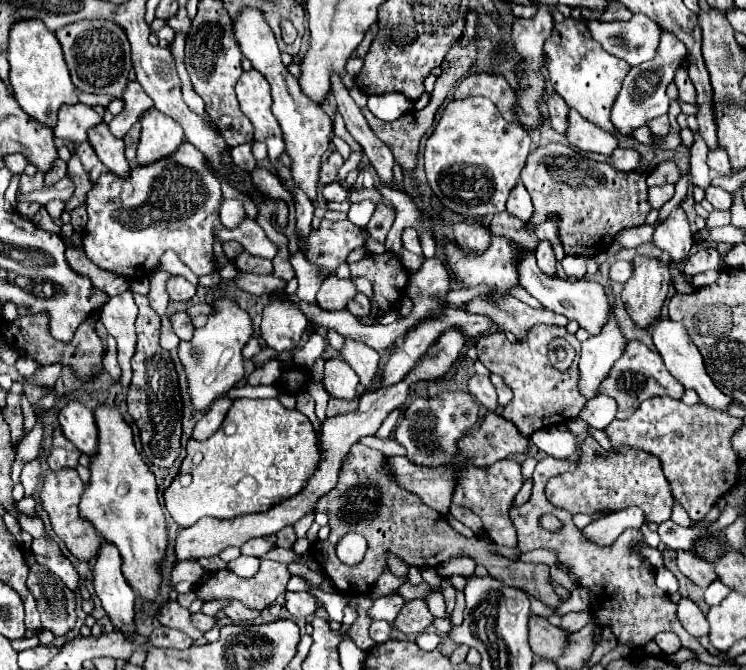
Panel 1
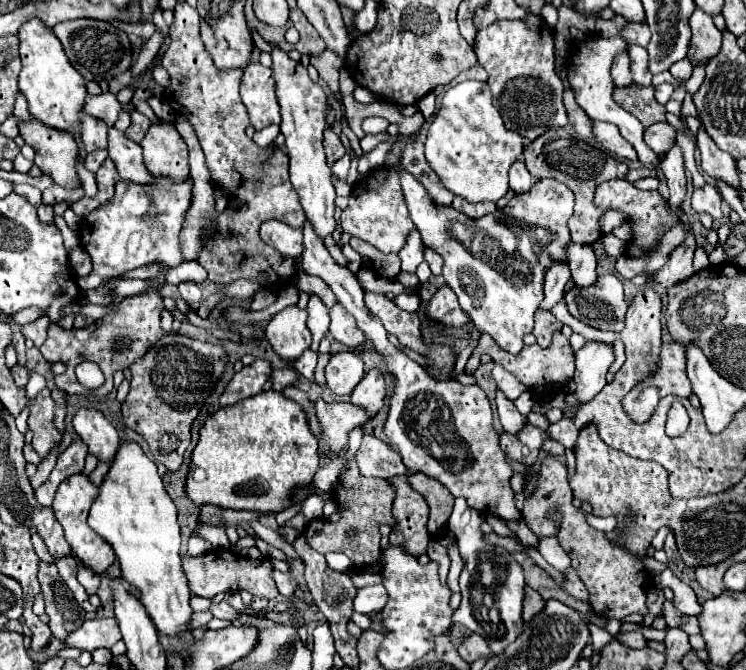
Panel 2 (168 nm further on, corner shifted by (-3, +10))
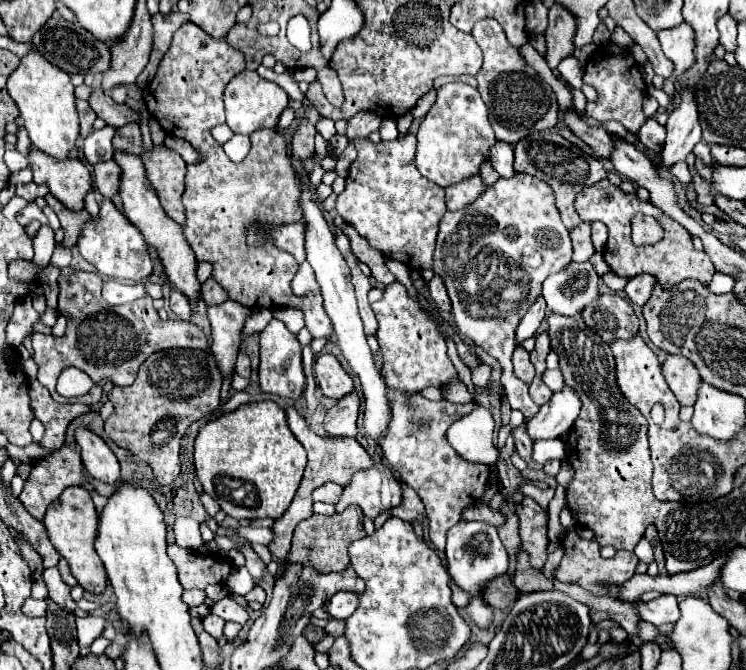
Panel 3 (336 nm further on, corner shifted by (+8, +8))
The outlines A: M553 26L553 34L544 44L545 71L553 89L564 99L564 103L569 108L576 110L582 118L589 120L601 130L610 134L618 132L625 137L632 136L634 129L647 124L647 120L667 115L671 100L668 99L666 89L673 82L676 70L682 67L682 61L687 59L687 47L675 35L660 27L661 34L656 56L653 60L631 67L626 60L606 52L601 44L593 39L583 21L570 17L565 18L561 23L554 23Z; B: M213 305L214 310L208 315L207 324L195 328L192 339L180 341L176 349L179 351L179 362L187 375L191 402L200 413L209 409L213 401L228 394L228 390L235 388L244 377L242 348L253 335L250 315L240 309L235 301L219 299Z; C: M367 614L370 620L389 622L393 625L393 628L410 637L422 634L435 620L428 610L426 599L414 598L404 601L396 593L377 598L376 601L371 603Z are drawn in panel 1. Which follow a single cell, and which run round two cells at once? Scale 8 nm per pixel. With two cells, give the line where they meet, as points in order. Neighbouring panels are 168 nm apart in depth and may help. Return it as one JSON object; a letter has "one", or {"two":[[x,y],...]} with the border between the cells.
{"A":{"two":[[630,66],[610,110],[610,121],[617,131]]},"B":"one","C":{"two":[[406,601],[392,621],[393,624]]}}

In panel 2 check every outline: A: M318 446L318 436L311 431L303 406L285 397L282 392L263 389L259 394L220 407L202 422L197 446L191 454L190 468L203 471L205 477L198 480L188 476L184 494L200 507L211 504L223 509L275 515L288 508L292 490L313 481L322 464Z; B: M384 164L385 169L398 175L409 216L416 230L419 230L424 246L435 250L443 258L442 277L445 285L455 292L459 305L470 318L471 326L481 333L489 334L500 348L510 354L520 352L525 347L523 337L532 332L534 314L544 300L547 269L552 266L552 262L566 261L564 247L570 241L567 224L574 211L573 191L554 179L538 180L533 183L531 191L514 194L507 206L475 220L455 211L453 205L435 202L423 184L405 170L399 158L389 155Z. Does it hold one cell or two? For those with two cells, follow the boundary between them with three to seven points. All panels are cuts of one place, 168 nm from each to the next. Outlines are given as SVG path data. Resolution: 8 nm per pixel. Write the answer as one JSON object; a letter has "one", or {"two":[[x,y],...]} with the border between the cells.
{"A":"one","B":"one"}

